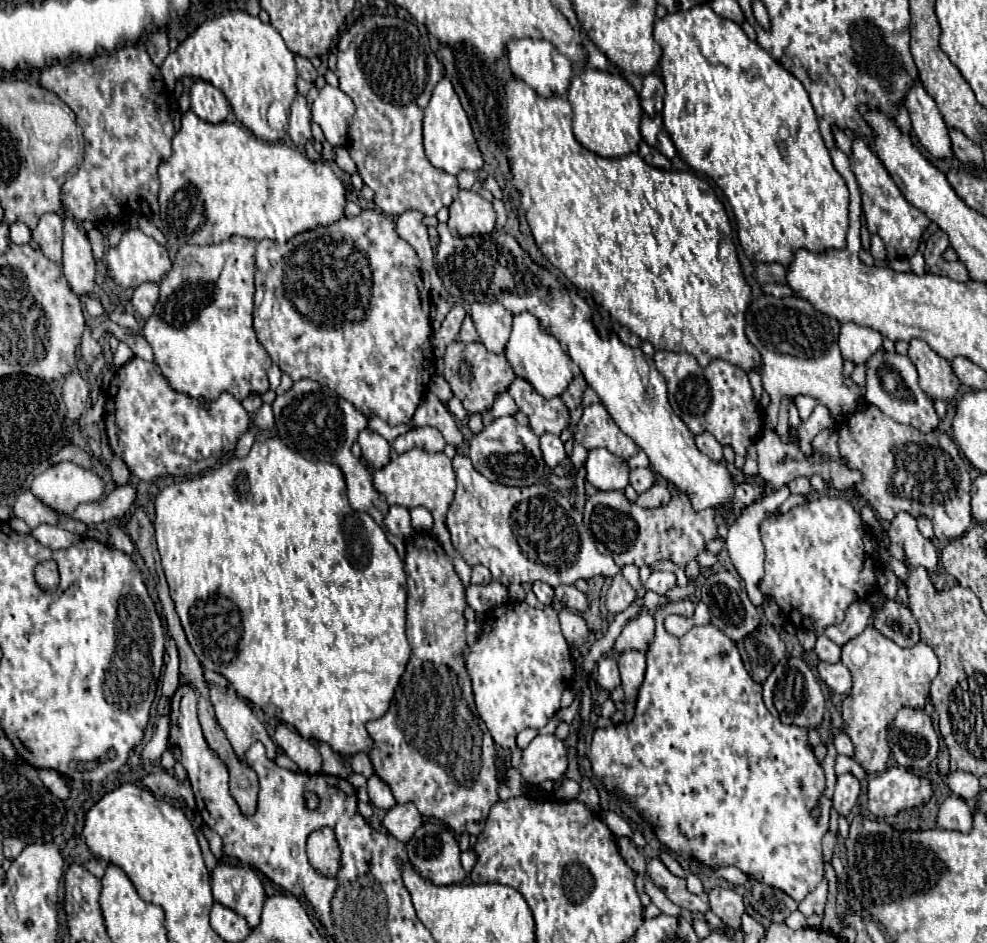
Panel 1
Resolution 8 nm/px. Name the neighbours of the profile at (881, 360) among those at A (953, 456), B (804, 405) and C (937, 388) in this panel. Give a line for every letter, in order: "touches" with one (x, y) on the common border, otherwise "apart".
A: touches (899, 422)
B: apart
C: touches (918, 378)

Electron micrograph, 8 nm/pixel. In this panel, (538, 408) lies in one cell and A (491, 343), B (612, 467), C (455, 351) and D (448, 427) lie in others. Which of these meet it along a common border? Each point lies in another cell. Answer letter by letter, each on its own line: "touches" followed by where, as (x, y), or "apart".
A: apart
B: apart
C: touches (510, 383)
D: apart

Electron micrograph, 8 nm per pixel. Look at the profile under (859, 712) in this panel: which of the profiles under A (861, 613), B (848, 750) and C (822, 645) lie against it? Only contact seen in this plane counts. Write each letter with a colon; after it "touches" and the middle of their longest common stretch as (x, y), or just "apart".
A: touches (855, 636)
B: touches (851, 741)
C: touches (841, 653)

